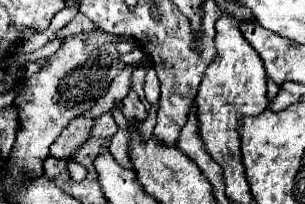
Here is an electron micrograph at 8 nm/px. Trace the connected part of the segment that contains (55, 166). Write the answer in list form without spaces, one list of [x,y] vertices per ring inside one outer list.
[[[49,156],[49,158],[45,160],[43,172],[45,172],[45,176],[49,176],[51,180],[57,182],[57,176],[69,176],[67,160],[57,160],[57,158],[51,158],[51,156]]]

